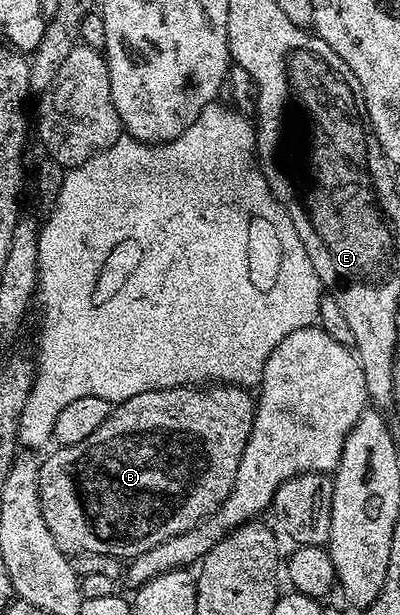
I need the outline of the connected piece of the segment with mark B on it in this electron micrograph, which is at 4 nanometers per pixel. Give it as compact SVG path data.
M227 383L221 386L179 386L148 390L144 394L136 394L136 398L128 398L121 404L113 405L110 409L110 417L102 423L100 430L84 438L84 442L55 447L53 449L55 452L46 461L38 464L38 493L44 522L48 522L48 530L52 530L52 538L56 538L56 546L60 546L60 550L67 554L87 552L133 558L144 554L144 550L152 550L152 546L160 546L168 538L197 528L205 516L211 516L226 501L236 482L236 470L240 470L240 458L244 454L244 446L248 442L254 425L256 400L253 395L250 395L247 389Z

